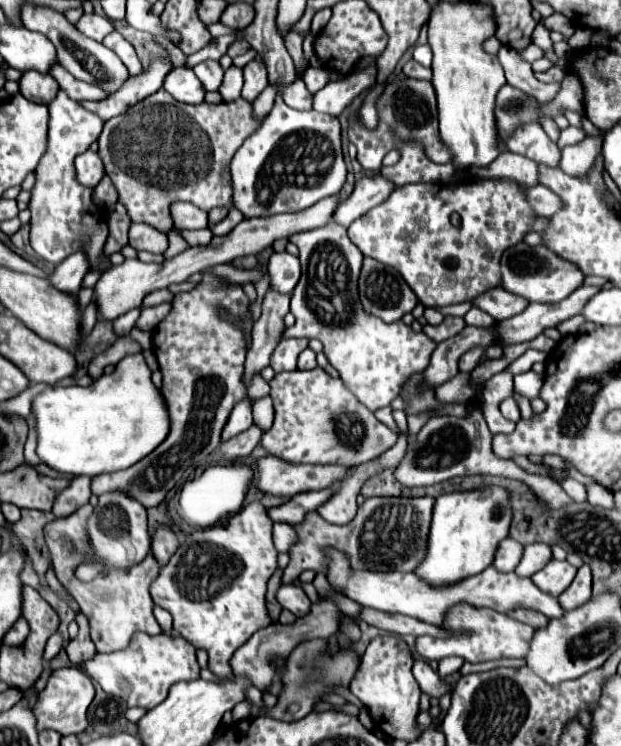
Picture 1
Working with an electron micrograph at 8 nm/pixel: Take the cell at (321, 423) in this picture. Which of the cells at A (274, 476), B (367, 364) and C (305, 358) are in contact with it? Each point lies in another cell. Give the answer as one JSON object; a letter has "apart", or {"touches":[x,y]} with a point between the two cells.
{"A":{"touches":[307,463]},"B":{"touches":[355,395]},"C":{"touches":[307,369]}}

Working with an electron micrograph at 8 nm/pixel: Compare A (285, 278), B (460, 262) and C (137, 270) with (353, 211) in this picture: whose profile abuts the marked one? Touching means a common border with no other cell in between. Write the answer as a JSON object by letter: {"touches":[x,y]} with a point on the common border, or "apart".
{"A":"apart","B":{"touches":[371,208]},"C":{"touches":[333,210]}}

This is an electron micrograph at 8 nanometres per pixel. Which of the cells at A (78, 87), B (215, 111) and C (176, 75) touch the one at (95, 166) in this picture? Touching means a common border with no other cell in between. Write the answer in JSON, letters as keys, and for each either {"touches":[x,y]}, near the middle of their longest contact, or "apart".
{"A":"apart","B":{"touches":[101,161]},"C":"apart"}

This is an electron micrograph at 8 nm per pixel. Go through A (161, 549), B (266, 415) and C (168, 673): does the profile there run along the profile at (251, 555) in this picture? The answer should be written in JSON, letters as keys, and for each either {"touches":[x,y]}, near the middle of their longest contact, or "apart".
{"A":{"touches":[172,555]},"B":"apart","C":{"touches":[188,641]}}

